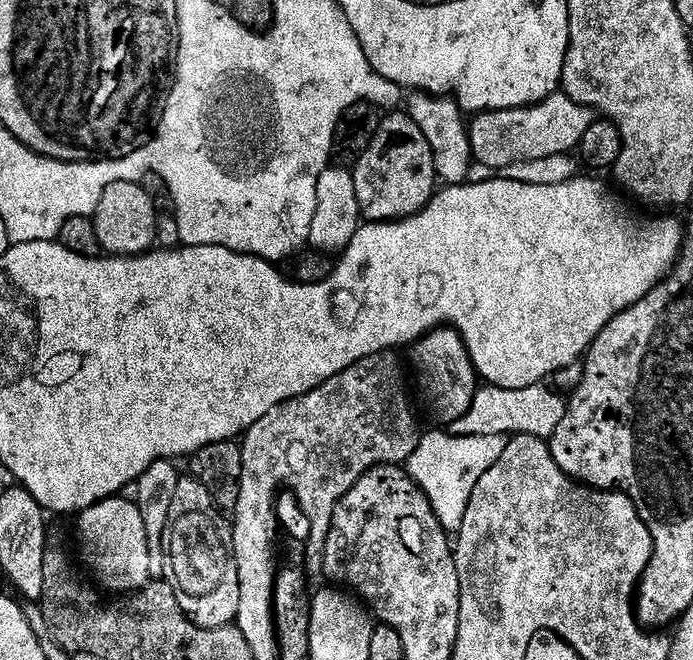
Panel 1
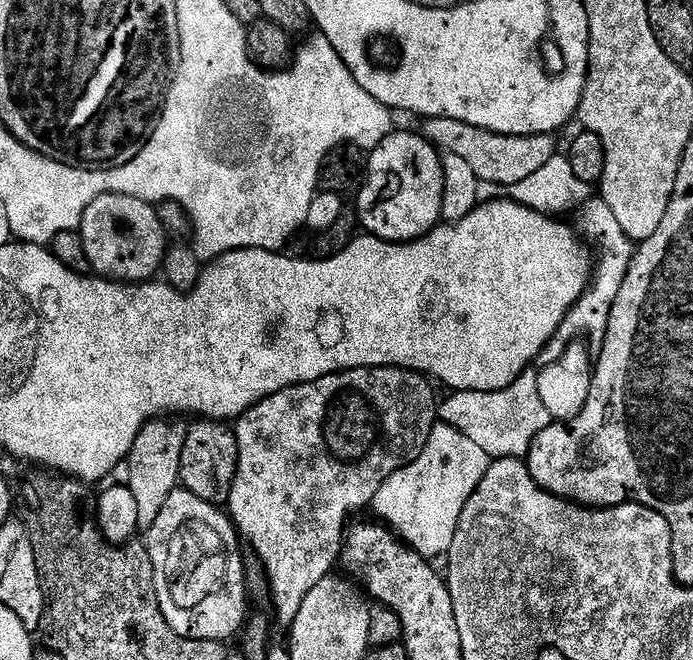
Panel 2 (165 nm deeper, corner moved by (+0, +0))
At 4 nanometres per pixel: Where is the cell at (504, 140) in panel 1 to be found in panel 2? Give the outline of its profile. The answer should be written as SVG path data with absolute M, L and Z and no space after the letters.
M429 119L422 134L441 153L462 158L470 170L485 185L501 184L504 190L509 190L518 182L525 181L530 174L537 173L552 156L557 155L555 135L547 136L503 136L494 134L488 130L466 126L466 122L457 120L433 120Z

